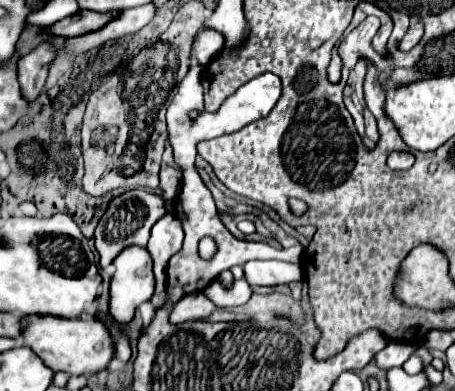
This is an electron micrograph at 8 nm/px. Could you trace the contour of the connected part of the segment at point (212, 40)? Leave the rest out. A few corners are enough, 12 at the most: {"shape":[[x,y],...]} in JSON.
{"shape":[[202,29],[194,38],[190,66],[208,66],[222,50],[222,34]]}

